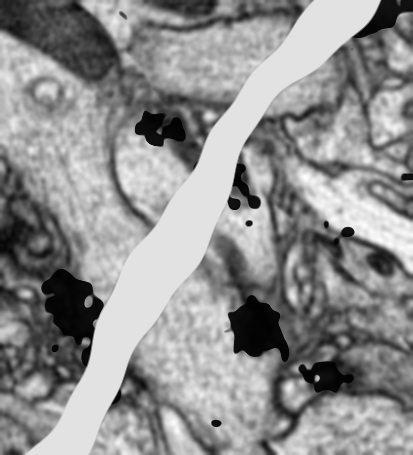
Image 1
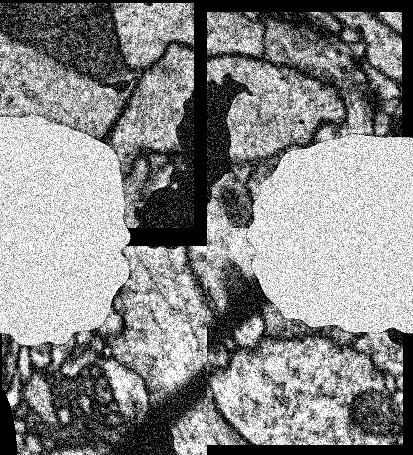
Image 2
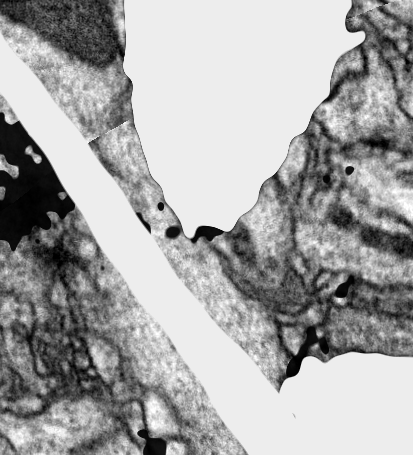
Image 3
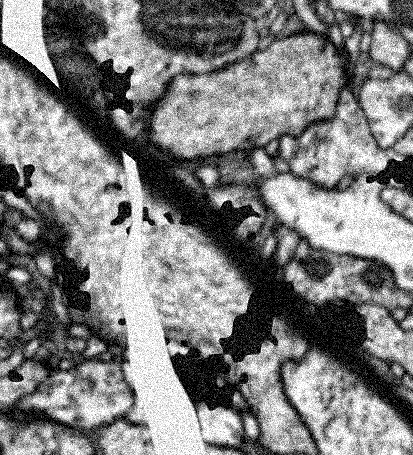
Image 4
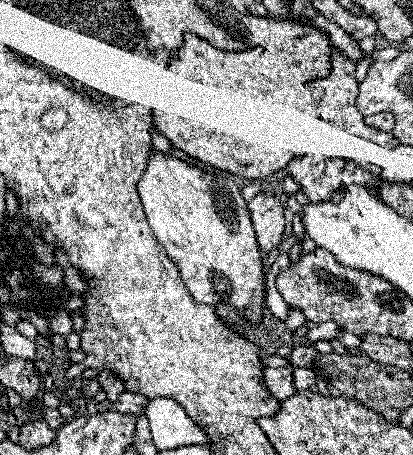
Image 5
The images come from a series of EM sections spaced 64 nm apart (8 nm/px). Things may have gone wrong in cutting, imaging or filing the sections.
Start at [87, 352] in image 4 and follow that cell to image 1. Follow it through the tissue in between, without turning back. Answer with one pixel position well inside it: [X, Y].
[128, 386]

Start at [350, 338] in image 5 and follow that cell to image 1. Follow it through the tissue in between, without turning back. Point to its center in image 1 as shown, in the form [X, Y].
[358, 321]

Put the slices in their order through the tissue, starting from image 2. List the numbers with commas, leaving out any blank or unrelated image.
2, 3, 5, 1, 4

